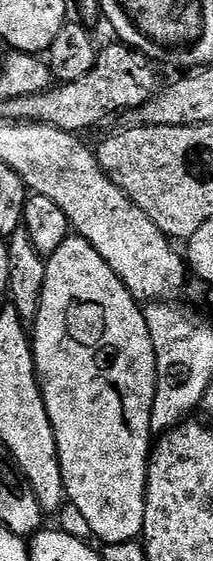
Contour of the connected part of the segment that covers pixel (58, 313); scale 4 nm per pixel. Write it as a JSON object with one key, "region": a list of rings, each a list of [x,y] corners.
{"region":[[[69,236],[65,240],[65,244],[61,244],[61,248],[57,248],[57,252],[53,252],[47,258],[47,275],[45,276],[45,288],[41,296],[41,308],[37,320],[33,323],[33,349],[35,352],[35,370],[39,373],[39,386],[43,389],[43,399],[45,400],[45,408],[49,412],[49,420],[53,424],[53,432],[57,440],[57,452],[61,460],[61,476],[65,480],[65,488],[67,489],[67,497],[70,505],[76,506],[77,509],[85,516],[85,520],[89,520],[89,528],[92,535],[97,539],[100,538],[100,543],[110,544],[113,542],[134,542],[142,535],[143,521],[145,520],[145,504],[147,503],[147,464],[153,449],[153,435],[151,433],[151,405],[155,399],[155,349],[153,348],[153,340],[149,336],[149,328],[147,327],[146,313],[139,310],[140,303],[132,294],[127,291],[125,284],[113,272],[113,268],[109,268],[109,264],[105,264],[105,260],[97,252],[97,248],[93,248],[93,244],[89,244],[83,238],[78,236]]]}

